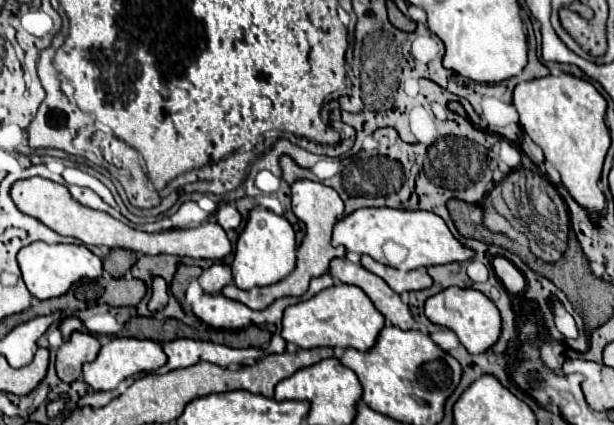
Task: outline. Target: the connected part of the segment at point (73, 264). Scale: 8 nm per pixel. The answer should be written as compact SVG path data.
M33 242L19 250L17 254L19 268L23 272L23 282L31 296L37 300L49 300L63 296L73 282L81 278L97 278L103 272L101 258L97 258L87 246L83 244L45 244L45 242Z

